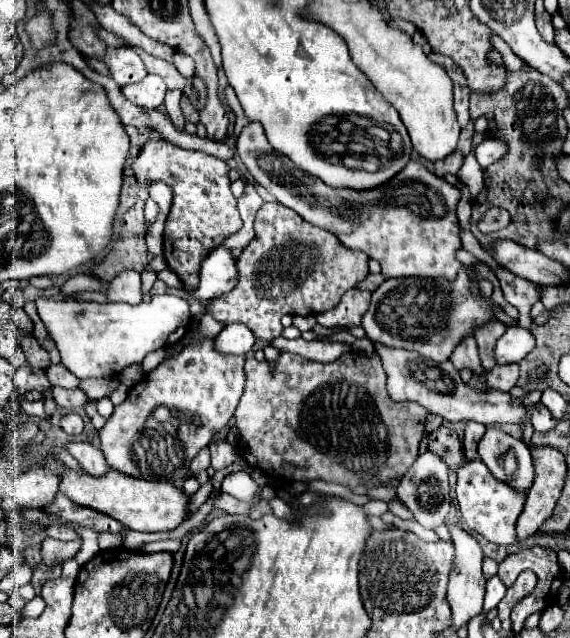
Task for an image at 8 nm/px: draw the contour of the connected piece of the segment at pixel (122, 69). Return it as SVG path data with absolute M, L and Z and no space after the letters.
M108 48L104 56L106 66L112 72L112 80L122 88L128 84L136 84L148 76L142 58L136 54L134 48Z

